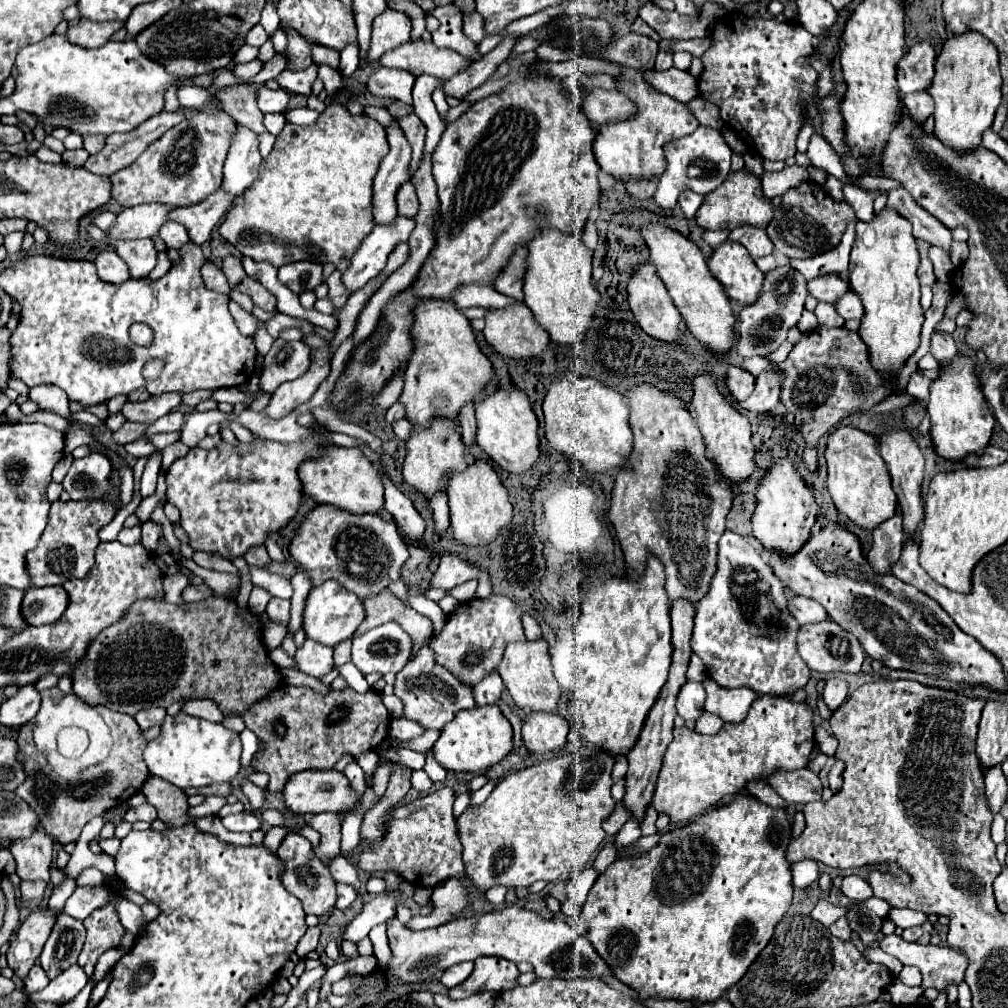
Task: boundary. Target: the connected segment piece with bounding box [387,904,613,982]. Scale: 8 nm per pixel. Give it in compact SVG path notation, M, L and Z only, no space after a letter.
M509 904L499 910L475 914L471 918L457 918L453 922L447 922L443 926L431 928L431 930L409 930L405 928L397 918L393 922L387 922L387 936L389 946L393 950L393 960L387 968L387 974L395 974L405 982L419 982L429 978L437 972L437 968L451 968L463 960L475 960L479 956L501 956L511 962L529 962L535 968L535 974L539 978L613 978L611 968L599 954L595 954L595 948L587 942L587 938L579 936L565 920L543 920L533 910Z

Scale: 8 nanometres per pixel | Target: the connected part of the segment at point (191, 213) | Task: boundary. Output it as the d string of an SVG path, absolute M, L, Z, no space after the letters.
M217 190L215 194L207 196L197 206L171 210L169 220L183 224L189 234L189 240L193 244L201 246L209 240L211 230L219 224L219 220L225 216L225 212L229 210L231 204L233 204L233 198L227 196L223 190Z

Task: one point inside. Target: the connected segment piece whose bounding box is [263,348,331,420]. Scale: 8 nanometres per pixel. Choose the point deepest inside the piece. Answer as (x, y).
(291, 394)

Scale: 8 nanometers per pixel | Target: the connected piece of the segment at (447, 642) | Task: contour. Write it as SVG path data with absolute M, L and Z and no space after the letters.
M491 594L485 600L473 598L471 602L463 604L455 614L451 614L441 634L431 640L431 648L435 652L437 664L451 670L461 682L475 686L481 678L497 670L505 646L517 640L525 640L517 606L507 596Z

